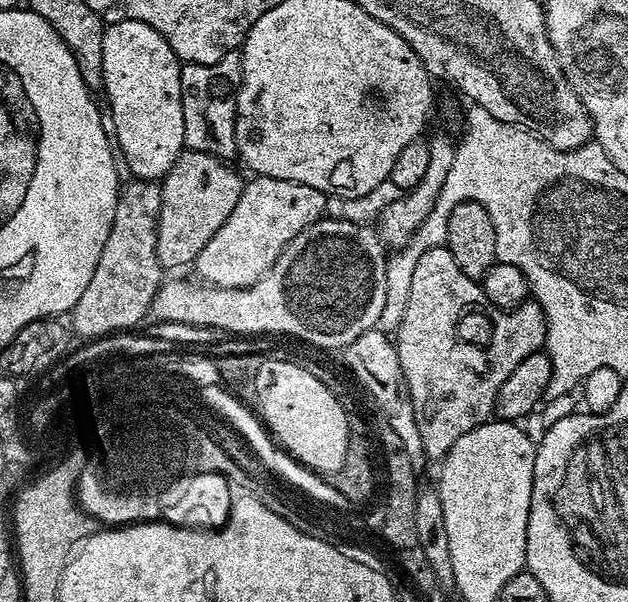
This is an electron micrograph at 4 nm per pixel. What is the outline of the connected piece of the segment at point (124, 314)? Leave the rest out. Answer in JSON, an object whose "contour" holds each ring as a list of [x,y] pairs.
{"contour":[[[136,178],[130,182],[124,182],[119,188],[113,229],[109,229],[105,249],[101,249],[101,261],[97,261],[97,269],[93,269],[89,285],[85,285],[85,293],[81,293],[77,305],[69,312],[70,330],[78,338],[80,335],[83,341],[138,328],[135,326],[148,318],[153,297],[165,279],[164,268],[157,261],[156,245],[161,209],[160,184],[150,179]]]}

